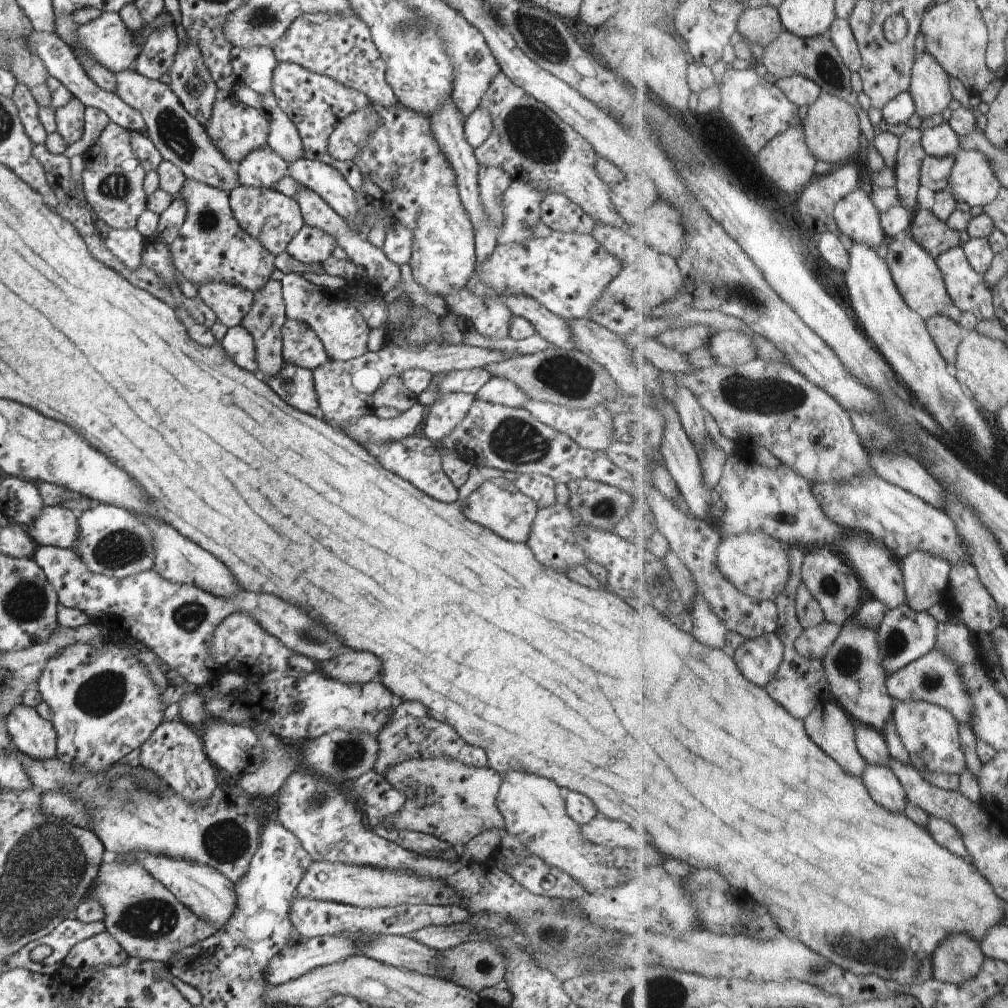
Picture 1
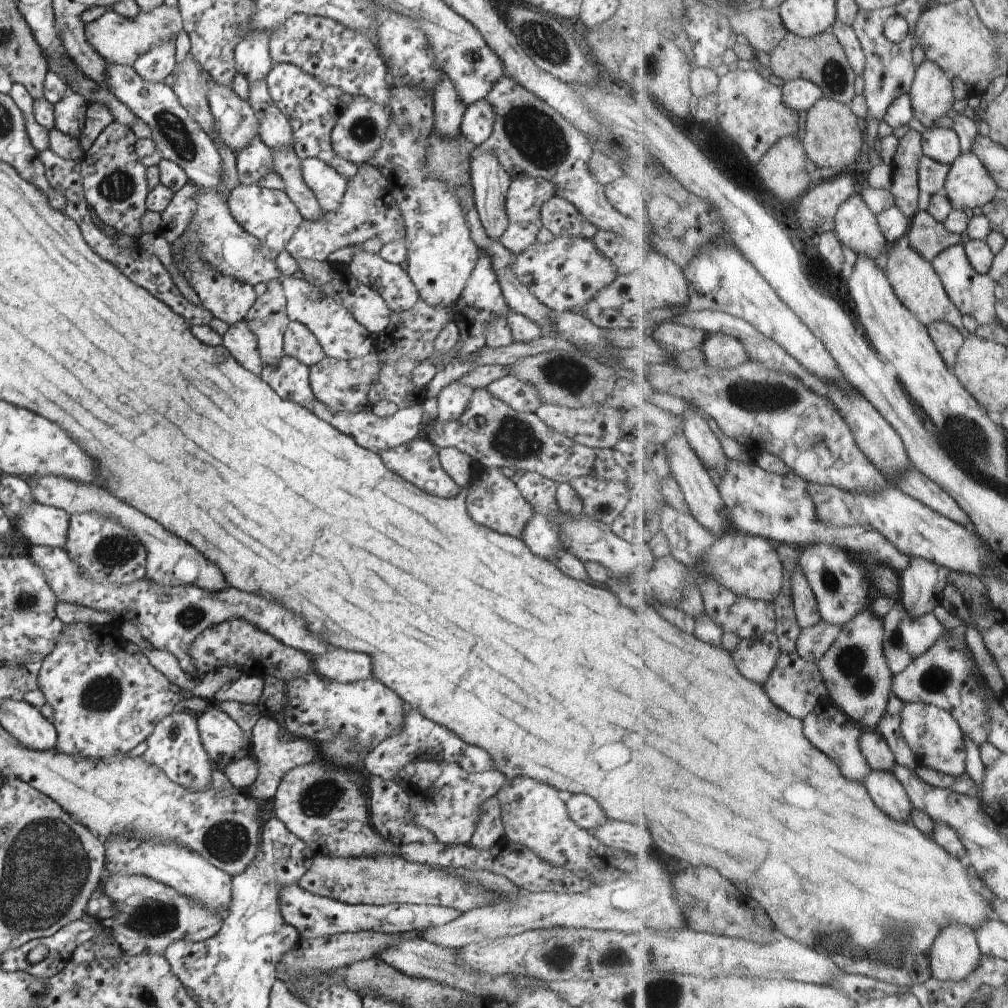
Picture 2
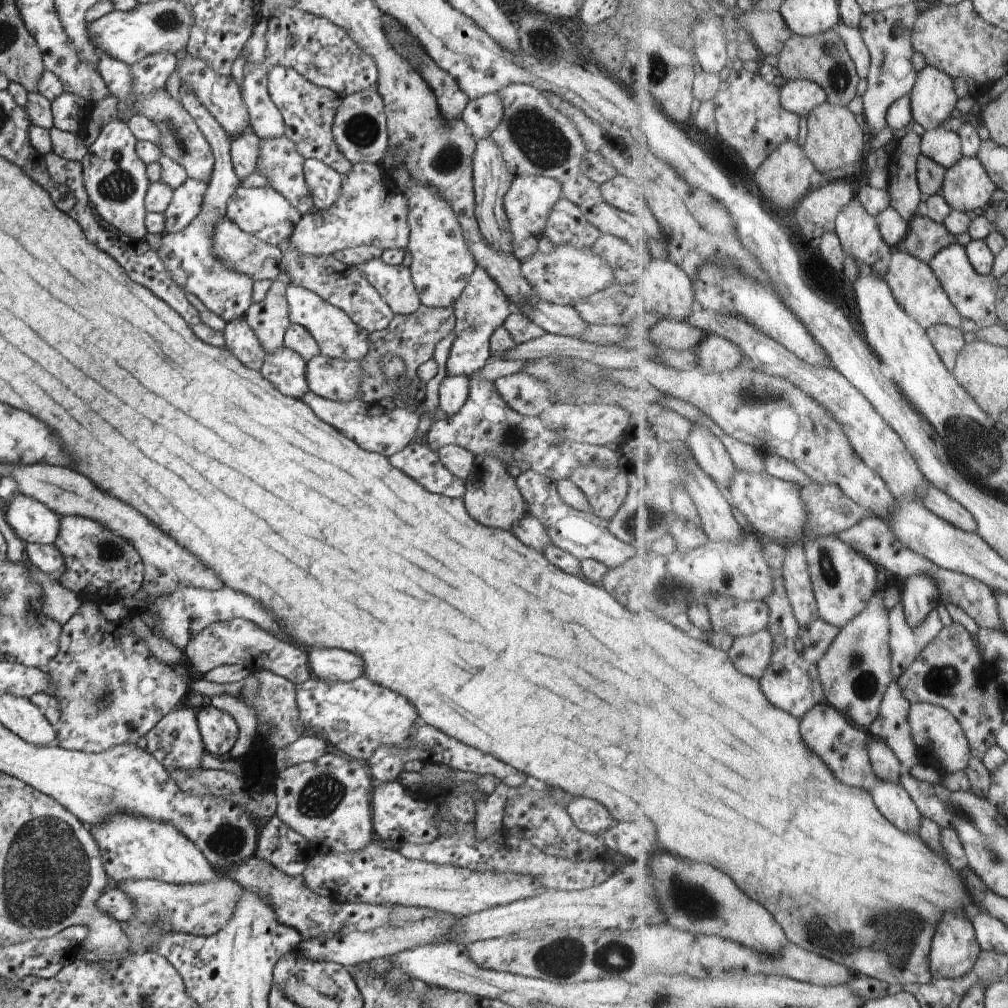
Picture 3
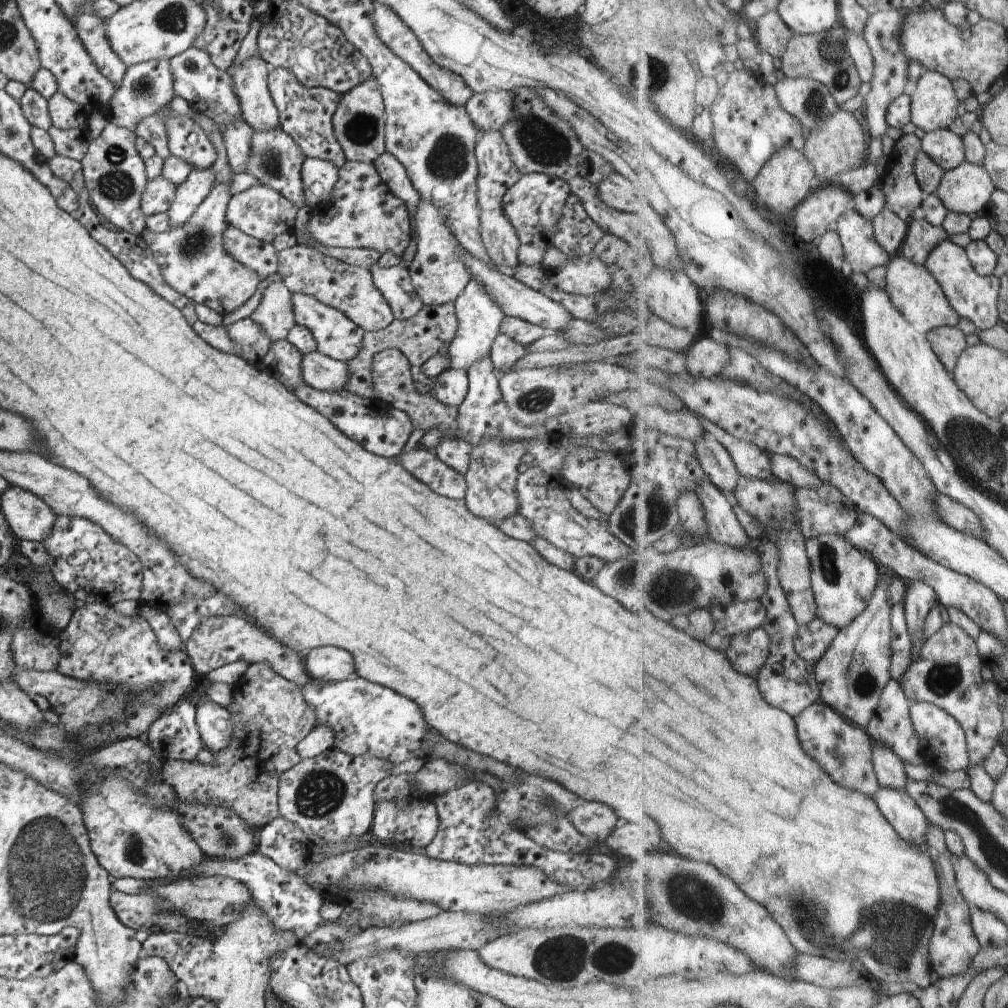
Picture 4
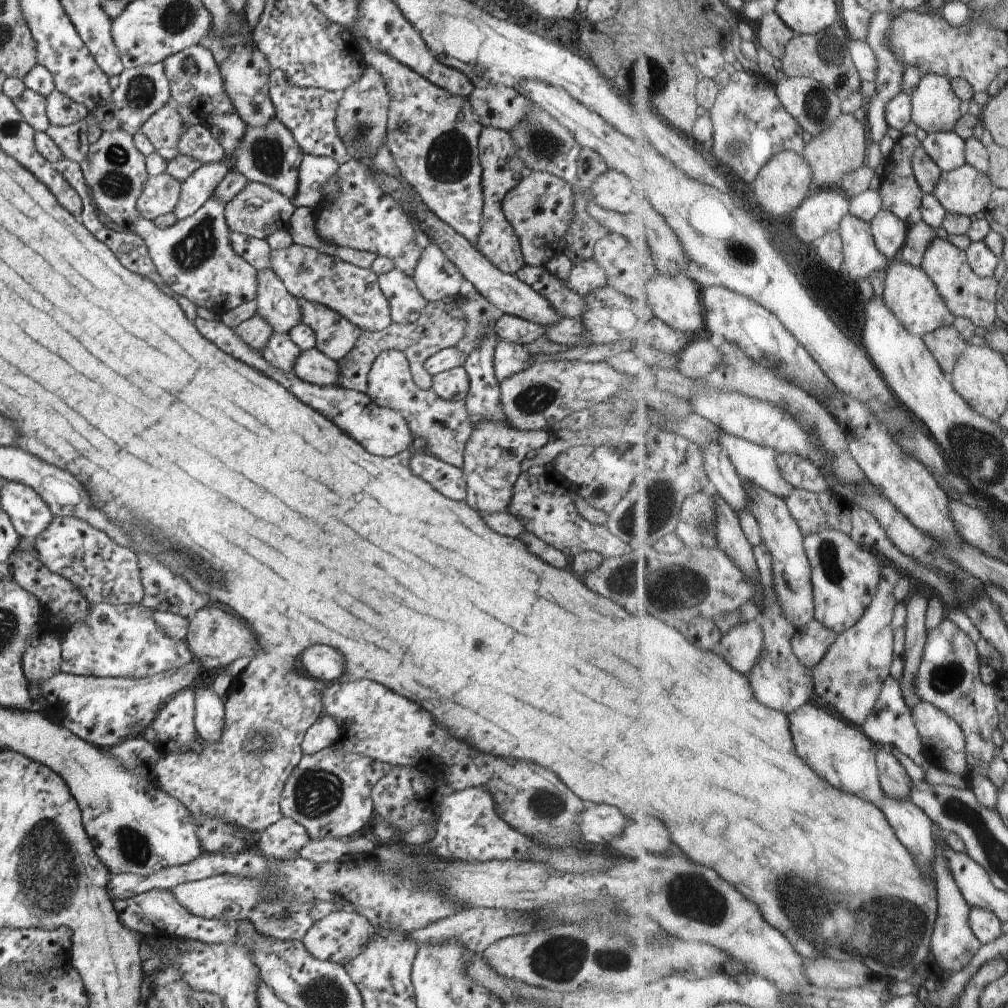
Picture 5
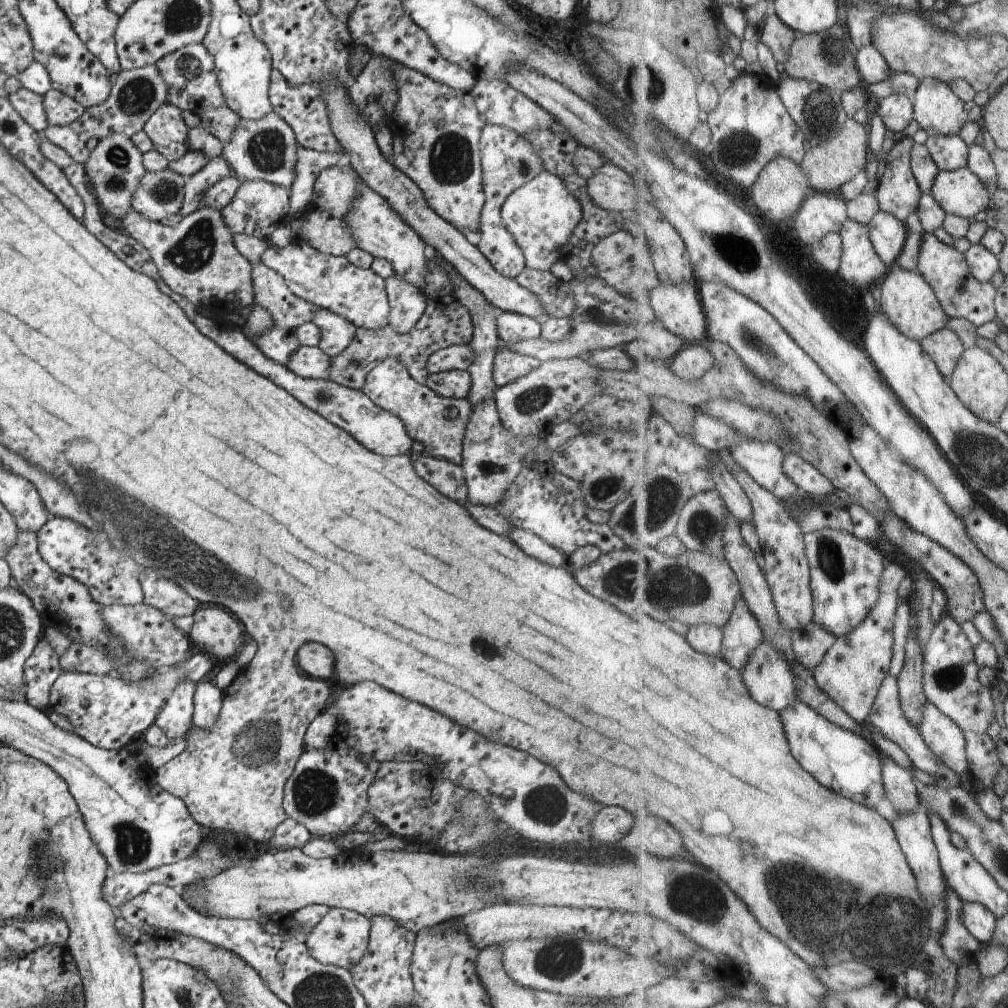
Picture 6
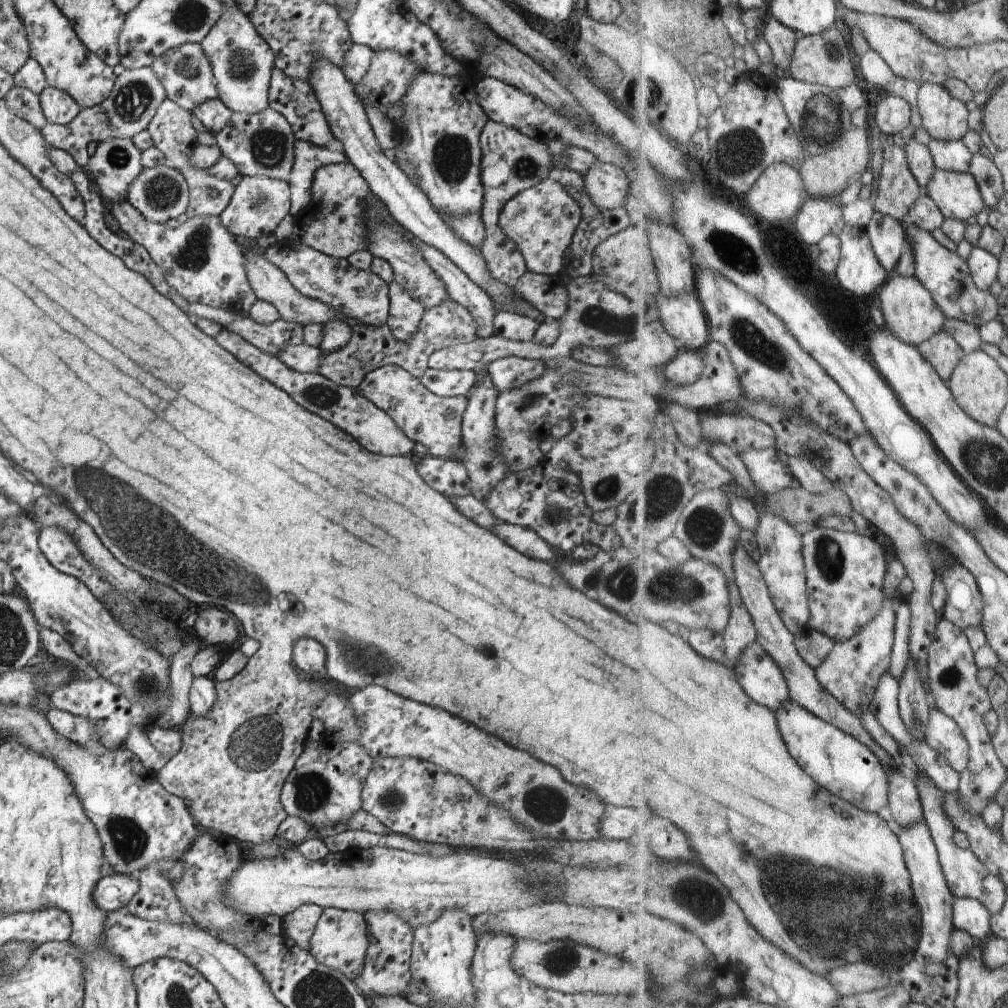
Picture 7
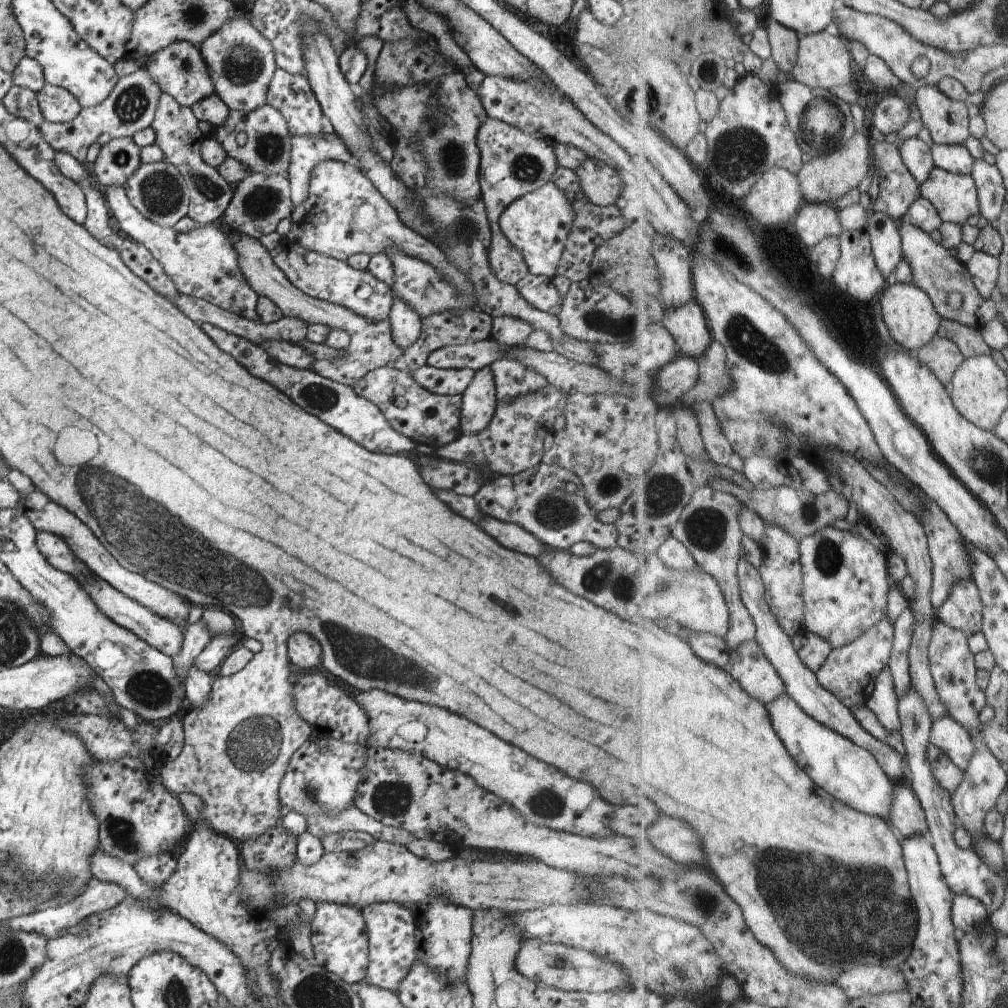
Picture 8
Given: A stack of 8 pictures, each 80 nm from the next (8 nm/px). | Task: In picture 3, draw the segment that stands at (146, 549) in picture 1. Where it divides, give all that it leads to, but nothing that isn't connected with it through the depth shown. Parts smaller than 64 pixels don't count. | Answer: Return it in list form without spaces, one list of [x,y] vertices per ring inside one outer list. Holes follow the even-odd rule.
[[[78,515],[62,517],[58,536],[52,545],[63,556],[65,564],[65,573],[61,574],[59,582],[78,596],[89,590],[98,593],[99,589],[114,582],[124,584],[124,590],[128,590],[124,596],[136,595],[142,586],[144,567],[136,549],[92,519]]]

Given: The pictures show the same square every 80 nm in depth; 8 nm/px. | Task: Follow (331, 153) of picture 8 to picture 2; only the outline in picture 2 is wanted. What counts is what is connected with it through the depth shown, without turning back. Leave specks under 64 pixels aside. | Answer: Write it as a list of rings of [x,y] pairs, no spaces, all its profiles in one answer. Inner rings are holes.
[[[316,157],[301,159],[301,171],[304,182],[316,196],[321,208],[326,213],[335,211],[341,205],[348,180]]]

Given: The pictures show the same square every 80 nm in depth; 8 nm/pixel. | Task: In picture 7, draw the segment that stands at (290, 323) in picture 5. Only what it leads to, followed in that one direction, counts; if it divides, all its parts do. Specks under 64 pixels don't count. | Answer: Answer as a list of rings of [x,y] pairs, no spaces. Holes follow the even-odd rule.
[[[257,245],[252,250],[248,250],[248,252],[244,251],[244,254],[246,256],[246,277],[254,292],[254,296],[257,299],[268,302],[268,304],[272,304],[278,310],[280,319],[286,320],[286,322],[296,322],[296,324],[300,324],[303,327],[311,323],[323,324],[331,319],[346,319],[341,315],[337,315],[324,302],[319,302],[300,294],[282,273],[282,270],[279,270],[278,266],[264,258],[263,250],[257,247]]]

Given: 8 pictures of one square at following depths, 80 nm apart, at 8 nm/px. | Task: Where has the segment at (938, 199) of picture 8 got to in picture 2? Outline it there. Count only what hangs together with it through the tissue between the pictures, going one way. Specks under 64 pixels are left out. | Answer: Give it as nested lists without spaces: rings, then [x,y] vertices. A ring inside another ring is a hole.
[[[963,154],[954,164],[945,193],[957,209],[970,212],[992,202],[1001,190],[997,179],[978,154]]]

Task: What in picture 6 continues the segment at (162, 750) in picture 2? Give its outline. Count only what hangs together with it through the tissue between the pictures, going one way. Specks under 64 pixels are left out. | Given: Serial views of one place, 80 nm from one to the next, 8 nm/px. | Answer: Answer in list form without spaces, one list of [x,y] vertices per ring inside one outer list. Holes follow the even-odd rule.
[[[188,678],[188,680],[182,680],[178,684],[176,680],[176,688],[174,692],[169,696],[167,702],[163,705],[163,708],[159,711],[155,724],[166,734],[168,740],[176,742],[186,738],[186,734],[190,732],[190,728],[193,726],[193,698],[195,694],[195,683]]]

